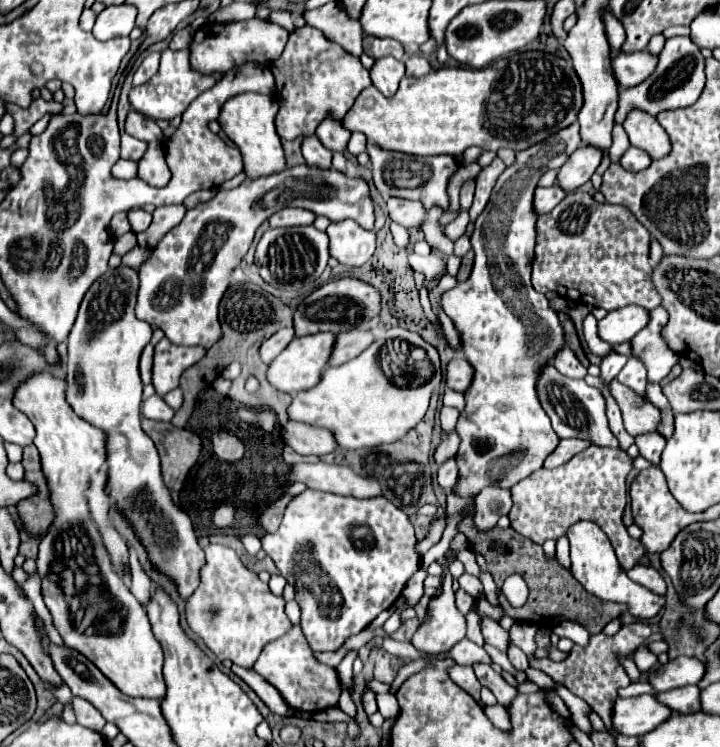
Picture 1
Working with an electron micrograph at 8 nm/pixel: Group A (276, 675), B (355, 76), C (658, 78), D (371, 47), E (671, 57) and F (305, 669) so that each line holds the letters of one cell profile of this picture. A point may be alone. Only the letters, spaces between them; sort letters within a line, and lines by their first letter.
A F
B
C E
D

